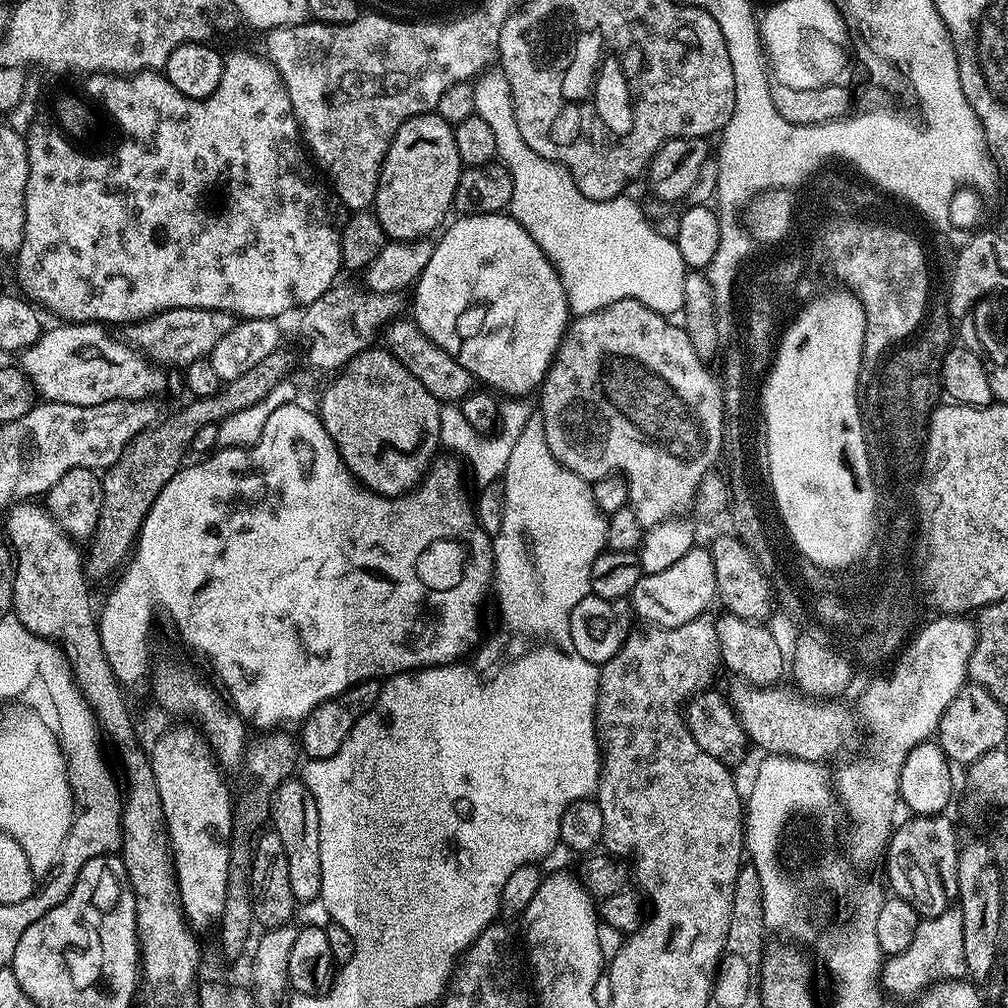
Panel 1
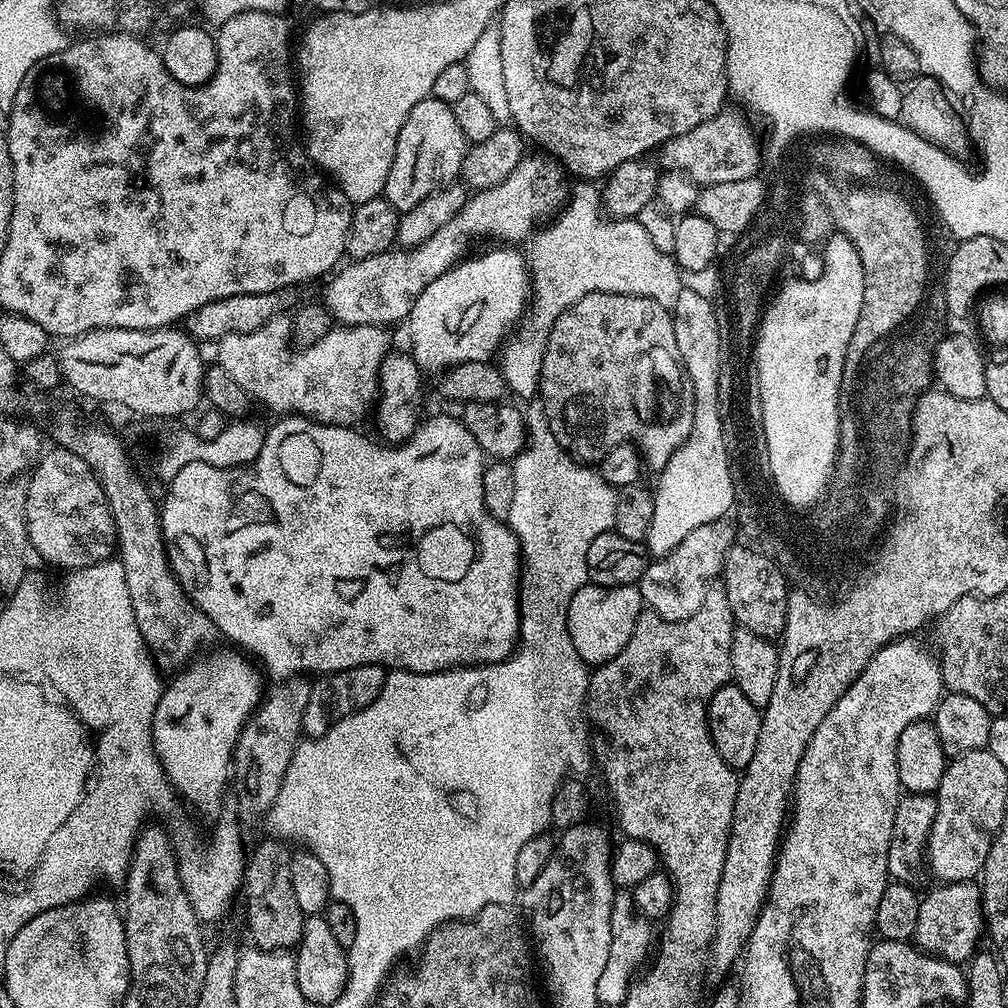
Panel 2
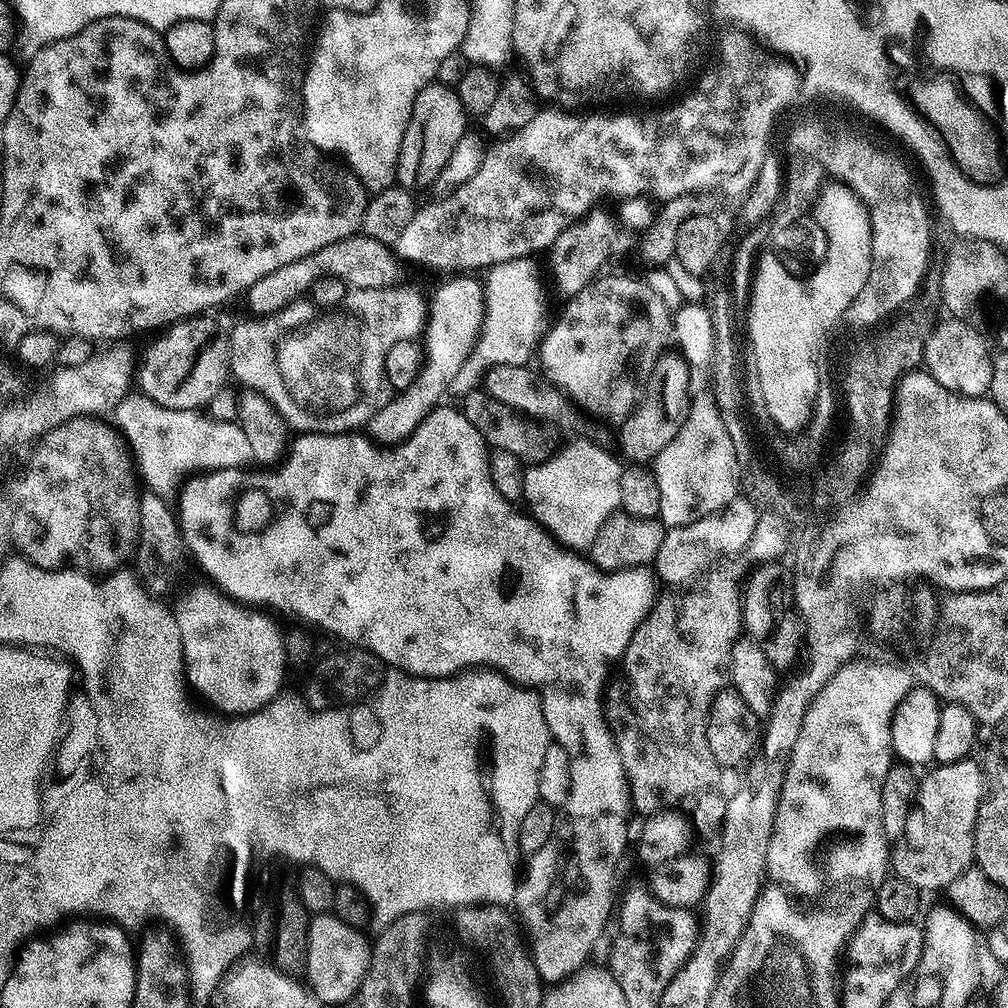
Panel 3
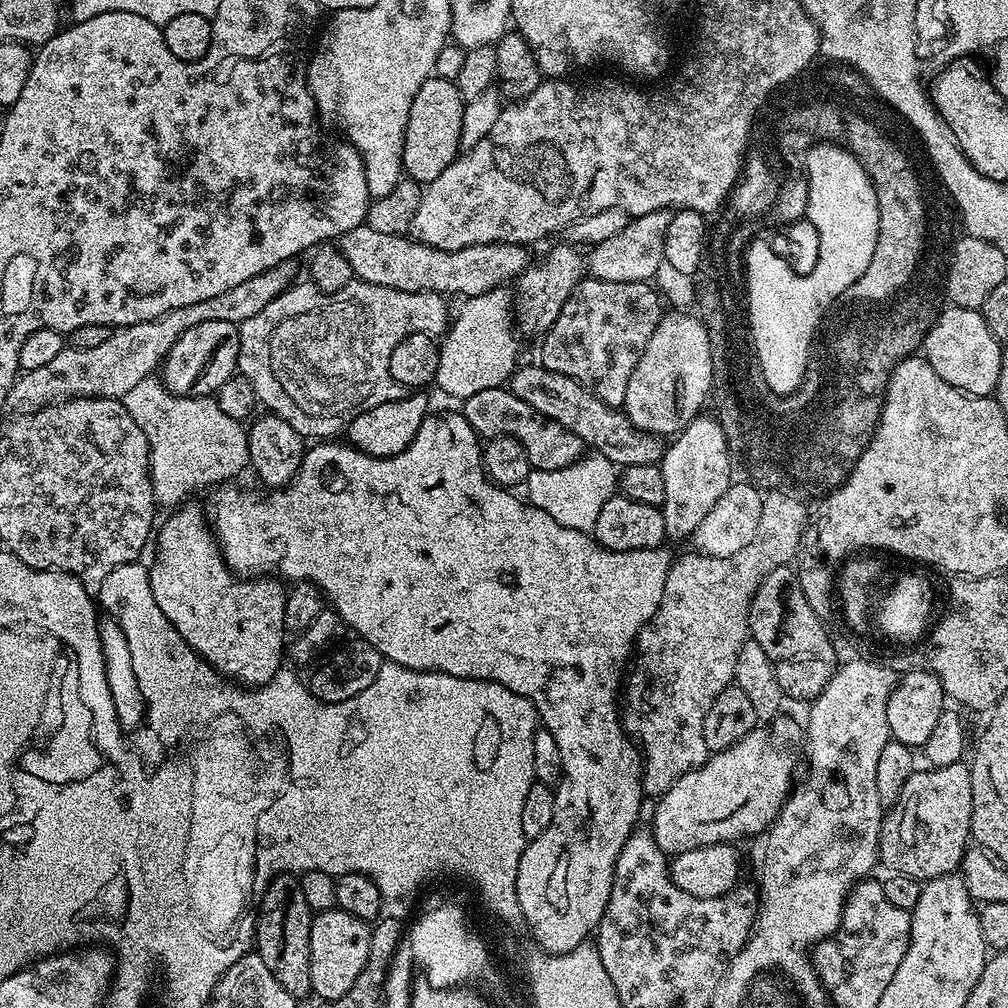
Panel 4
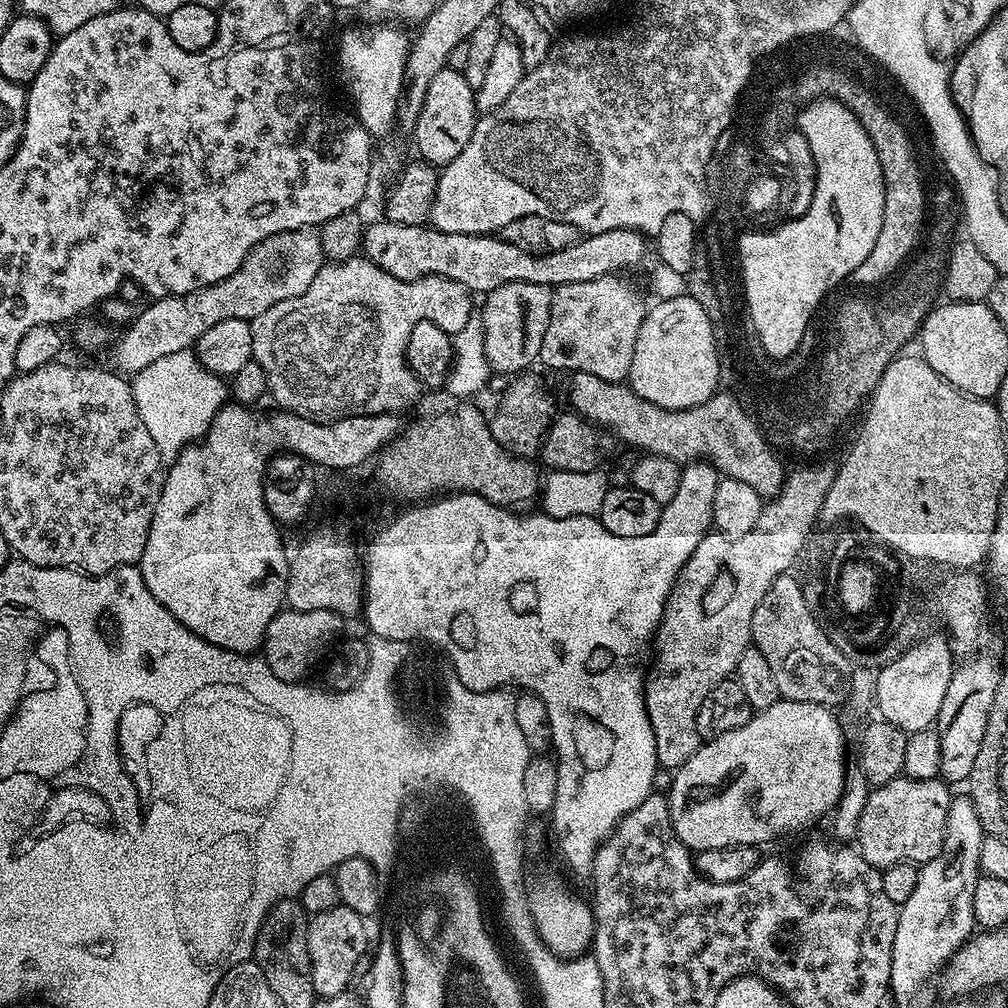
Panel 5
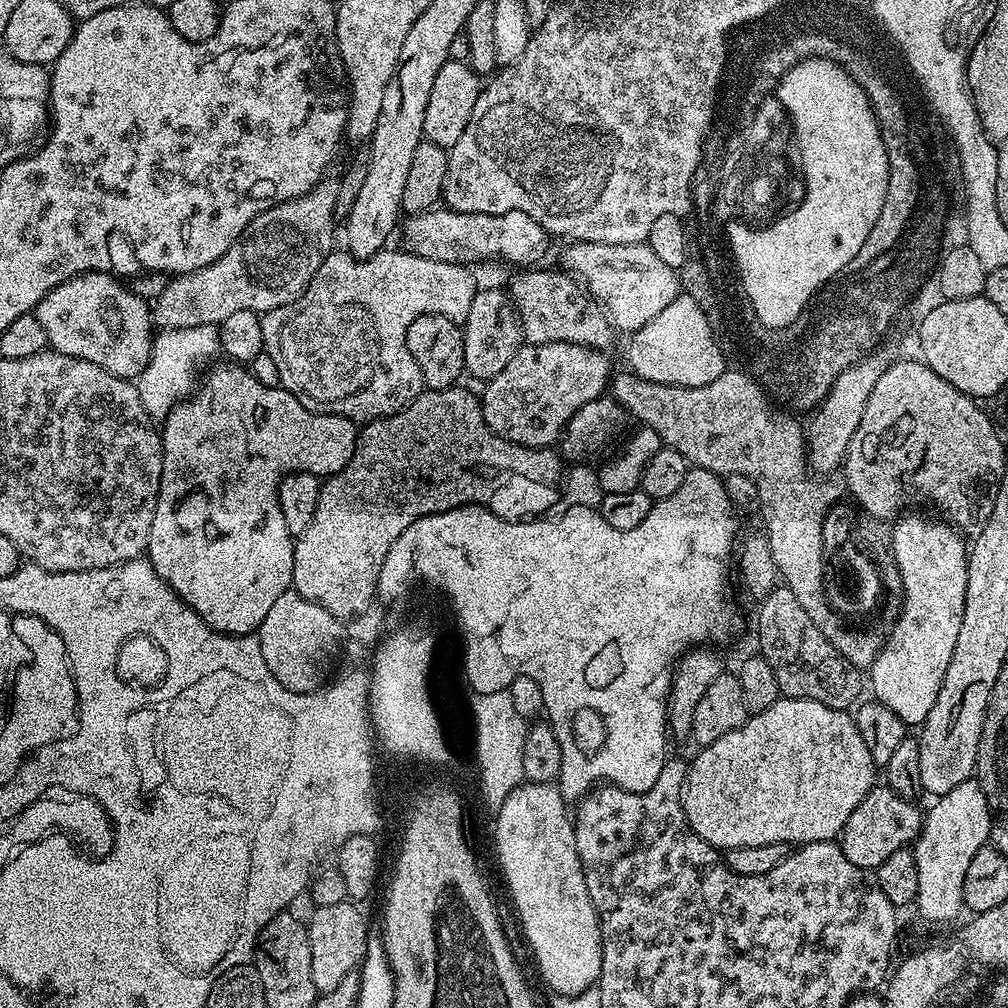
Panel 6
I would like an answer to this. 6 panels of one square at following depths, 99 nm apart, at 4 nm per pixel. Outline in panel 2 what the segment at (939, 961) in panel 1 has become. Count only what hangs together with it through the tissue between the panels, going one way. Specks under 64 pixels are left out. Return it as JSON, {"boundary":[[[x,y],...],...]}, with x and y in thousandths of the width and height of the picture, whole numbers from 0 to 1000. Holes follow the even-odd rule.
{"boundary":[[[955,873],[949,877],[934,876],[933,881],[918,888],[911,903],[911,923],[907,930],[908,939],[914,944],[941,952],[944,956],[955,957],[963,953],[970,943],[972,929],[977,928],[974,904],[974,881],[971,876]]]}

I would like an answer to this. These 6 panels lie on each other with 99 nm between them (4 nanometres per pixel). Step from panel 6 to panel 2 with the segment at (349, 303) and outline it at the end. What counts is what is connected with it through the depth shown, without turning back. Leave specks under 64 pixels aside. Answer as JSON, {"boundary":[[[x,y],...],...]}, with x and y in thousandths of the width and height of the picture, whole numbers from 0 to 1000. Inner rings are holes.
{"boundary":[[[277,316],[264,319],[248,331],[228,331],[221,333],[213,342],[213,356],[240,383],[251,398],[259,397],[266,405],[287,413],[303,413],[314,421],[332,421],[334,423],[353,423],[361,412],[370,408],[375,397],[377,384],[377,364],[381,354],[387,348],[384,324],[375,321],[351,321],[348,323],[330,323],[312,343],[298,345],[290,350],[291,342],[285,332],[278,333]]]}

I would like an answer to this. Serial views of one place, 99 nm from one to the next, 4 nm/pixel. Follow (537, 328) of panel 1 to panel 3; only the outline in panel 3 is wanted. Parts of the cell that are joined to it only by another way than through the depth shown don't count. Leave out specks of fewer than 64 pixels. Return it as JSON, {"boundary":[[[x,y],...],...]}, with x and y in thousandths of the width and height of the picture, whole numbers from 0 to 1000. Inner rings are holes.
{"boundary":[[[452,272],[444,278],[433,291],[429,298],[423,302],[423,320],[419,330],[419,344],[421,347],[421,361],[412,379],[405,385],[394,388],[383,403],[379,403],[369,413],[367,418],[368,436],[374,440],[392,442],[411,431],[411,427],[429,409],[430,405],[438,400],[440,388],[452,377],[452,372],[460,365],[460,360],[465,360],[468,346],[472,344],[472,337],[476,334],[476,328],[480,323],[480,282],[472,279],[468,272]]]}

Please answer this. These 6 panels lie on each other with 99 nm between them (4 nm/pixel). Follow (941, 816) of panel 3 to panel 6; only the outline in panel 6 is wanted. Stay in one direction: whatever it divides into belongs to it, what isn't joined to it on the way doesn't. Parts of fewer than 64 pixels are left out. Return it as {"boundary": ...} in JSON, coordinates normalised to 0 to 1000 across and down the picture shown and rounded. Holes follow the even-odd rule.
{"boundary":[[[866,780],[859,792],[847,800],[847,808],[839,812],[839,819],[833,824],[831,836],[835,847],[839,847],[847,859],[869,862],[872,857],[879,855],[879,851],[883,851],[883,847],[887,847],[887,843],[902,840],[913,828],[915,806],[909,800],[904,794],[891,792],[891,788],[879,780]]]}

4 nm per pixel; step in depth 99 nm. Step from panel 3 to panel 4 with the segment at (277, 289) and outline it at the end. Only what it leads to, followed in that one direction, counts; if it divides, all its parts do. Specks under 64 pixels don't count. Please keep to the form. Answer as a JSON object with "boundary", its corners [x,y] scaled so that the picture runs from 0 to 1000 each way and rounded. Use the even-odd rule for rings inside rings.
{"boundary":[[[362,220],[351,228],[336,235],[335,245],[343,260],[349,265],[349,273],[354,278],[362,278],[371,284],[387,284],[391,288],[404,290],[435,290],[445,295],[463,296],[479,290],[487,290],[511,279],[526,265],[525,247],[518,242],[479,242],[478,244],[462,244],[458,248],[435,248],[431,244],[423,244],[418,238],[406,236],[404,233],[378,232],[375,228],[367,228]]]}

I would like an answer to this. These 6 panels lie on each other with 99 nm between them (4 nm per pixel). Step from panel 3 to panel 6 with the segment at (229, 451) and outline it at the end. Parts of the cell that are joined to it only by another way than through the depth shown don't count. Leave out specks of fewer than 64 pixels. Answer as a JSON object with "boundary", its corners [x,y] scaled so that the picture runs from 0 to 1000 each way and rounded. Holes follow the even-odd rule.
{"boundary":[[[176,325],[163,327],[152,336],[151,354],[145,367],[134,378],[137,391],[141,395],[141,403],[152,418],[162,419],[170,411],[176,401],[188,396],[196,381],[194,368],[201,357],[210,353],[210,341],[206,337],[194,337],[195,326]]]}

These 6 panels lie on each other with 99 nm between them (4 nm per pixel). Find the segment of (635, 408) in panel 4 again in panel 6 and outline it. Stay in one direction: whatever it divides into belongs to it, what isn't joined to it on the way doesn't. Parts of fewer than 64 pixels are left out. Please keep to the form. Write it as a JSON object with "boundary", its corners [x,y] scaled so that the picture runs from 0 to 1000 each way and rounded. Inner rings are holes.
{"boundary":[[[681,292],[671,294],[661,308],[649,312],[641,323],[626,330],[624,337],[627,338],[623,341],[622,364],[638,377],[688,385],[708,379],[708,375],[720,368],[719,346],[714,344],[714,338],[692,300]]]}

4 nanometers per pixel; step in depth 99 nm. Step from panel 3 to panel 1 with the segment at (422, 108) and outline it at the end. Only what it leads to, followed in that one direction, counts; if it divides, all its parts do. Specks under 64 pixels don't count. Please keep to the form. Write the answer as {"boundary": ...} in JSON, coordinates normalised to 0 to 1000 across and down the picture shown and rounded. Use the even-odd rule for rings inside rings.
{"boundary":[[[432,111],[412,115],[399,121],[399,125],[395,125],[395,133],[391,133],[391,137],[387,141],[381,164],[377,170],[371,203],[371,212],[386,239],[396,240],[424,235],[427,232],[425,230],[433,225],[436,227],[441,221],[440,213],[444,209],[446,211],[449,209],[448,197],[454,188],[454,177],[458,164],[448,128],[449,124],[443,123]]]}

